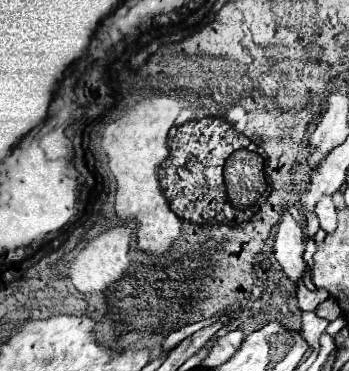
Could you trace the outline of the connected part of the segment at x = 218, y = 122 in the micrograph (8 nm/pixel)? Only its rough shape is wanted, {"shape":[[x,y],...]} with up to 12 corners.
{"shape":[[222,117],[172,127],[158,171],[172,211],[216,223],[224,159],[250,139]]}

